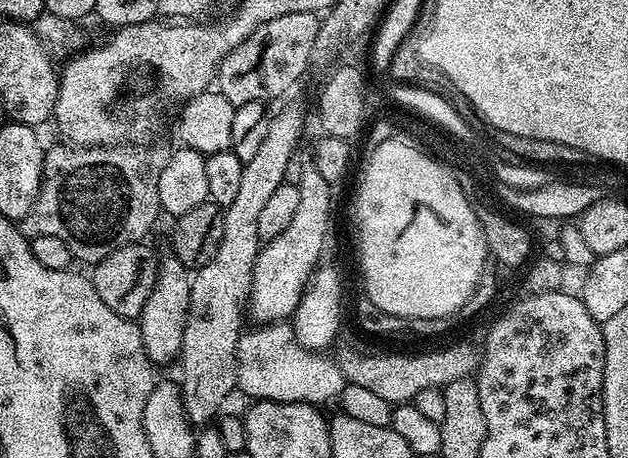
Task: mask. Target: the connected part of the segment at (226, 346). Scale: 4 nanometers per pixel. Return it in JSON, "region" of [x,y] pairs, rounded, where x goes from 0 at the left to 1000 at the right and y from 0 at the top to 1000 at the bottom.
{"region":[[[459,234],[454,242],[443,245],[441,251],[438,245],[428,258],[424,299],[417,299],[417,308],[400,332],[401,347],[398,343],[389,347],[385,386],[371,443],[355,454],[354,526],[341,561],[334,561],[328,579],[311,585],[304,603],[303,666],[296,692],[296,718],[290,727],[290,762],[283,786],[283,799],[293,808],[293,830],[285,830],[283,843],[293,878],[293,900],[299,921],[307,928],[336,926],[358,895],[357,878],[368,867],[369,854],[373,858],[377,852],[376,755],[381,751],[385,716],[390,712],[387,705],[392,705],[392,672],[401,620],[404,570],[417,537],[417,524],[411,517],[411,474],[417,467],[424,439],[436,424],[436,413],[443,413],[443,404],[454,397],[455,360],[467,356],[470,338],[465,336],[470,334],[471,319],[476,317],[482,295],[484,251],[475,236]]]}

